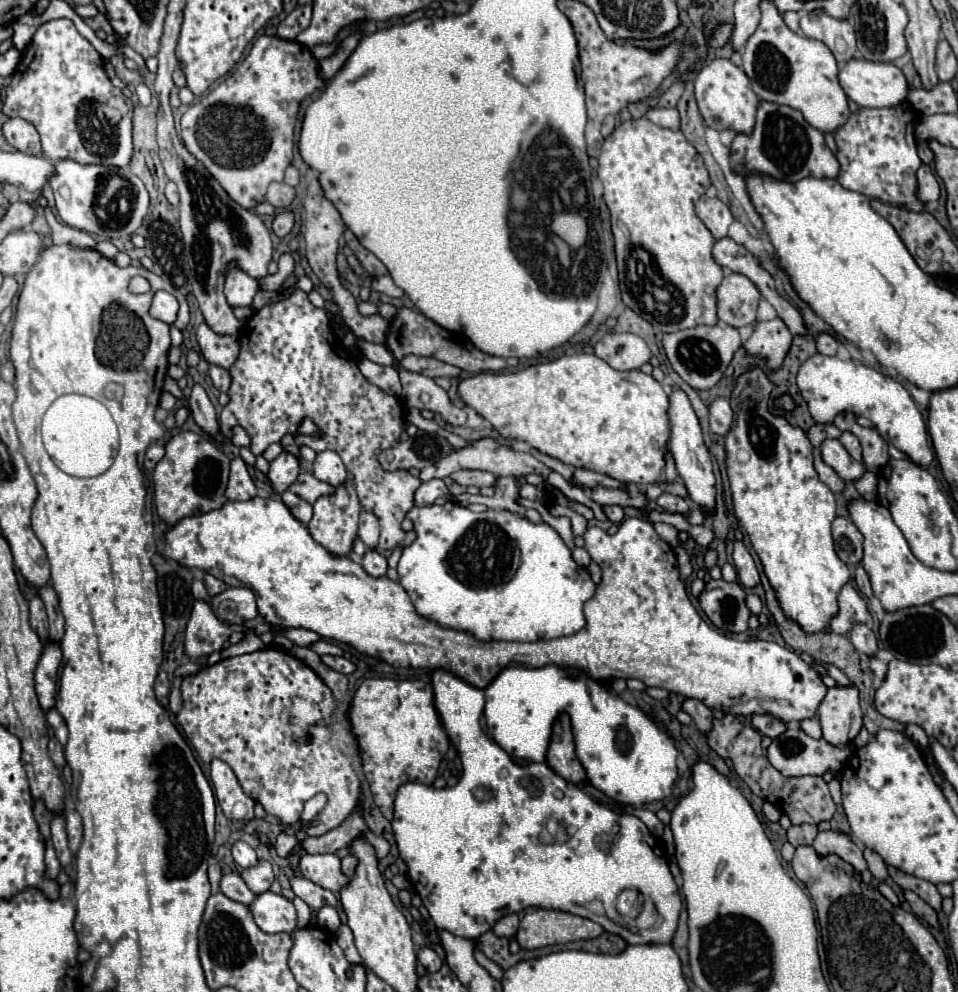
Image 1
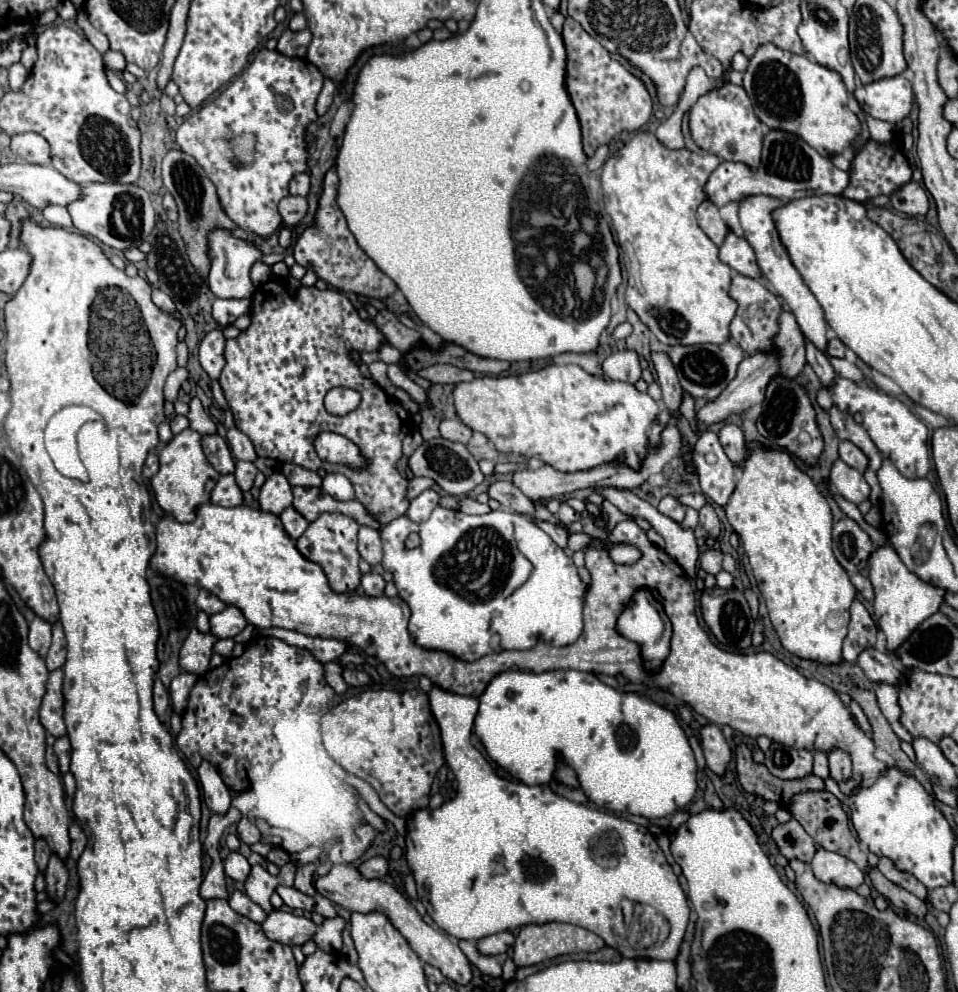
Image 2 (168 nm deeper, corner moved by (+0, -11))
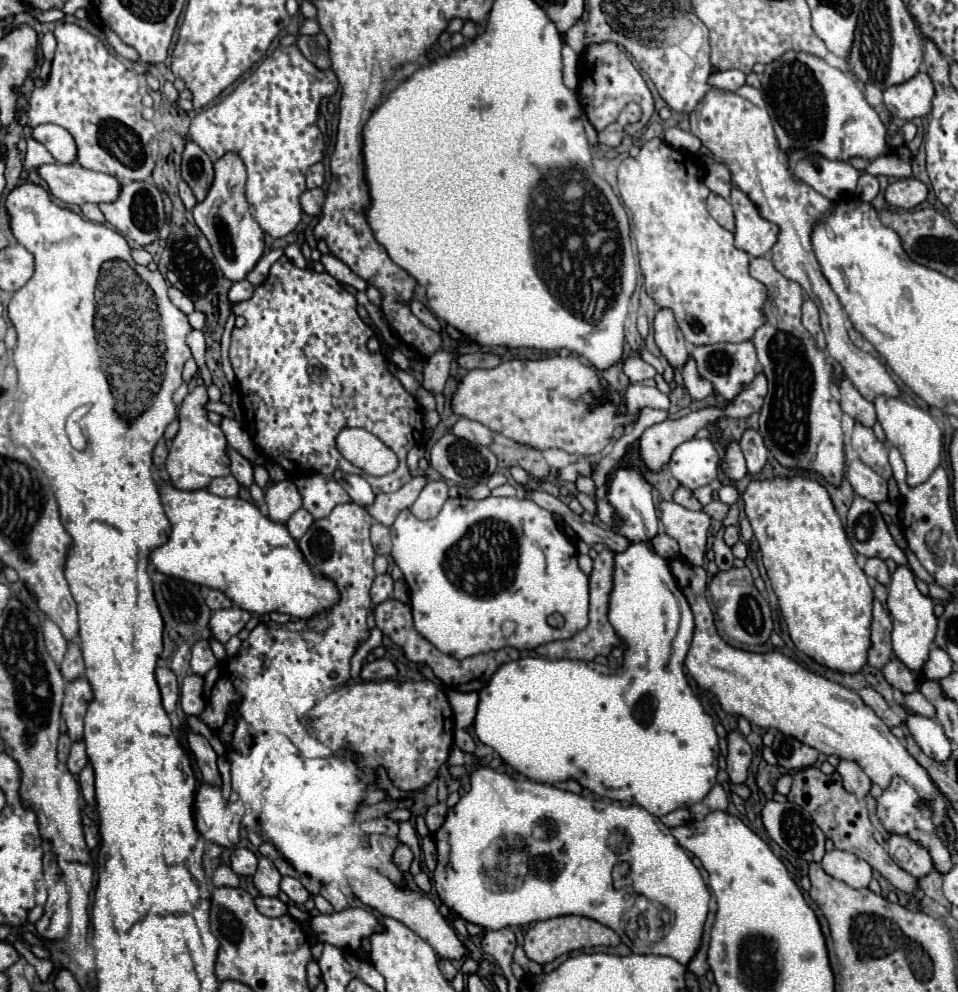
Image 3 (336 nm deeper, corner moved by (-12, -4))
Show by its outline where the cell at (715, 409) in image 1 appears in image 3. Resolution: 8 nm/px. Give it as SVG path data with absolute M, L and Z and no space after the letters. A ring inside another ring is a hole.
M746 430L742 440L740 440L740 448L742 448L742 454L746 458L746 466L748 466L748 472L750 474L760 474L766 460L768 460L768 450L762 442L762 436L756 432L756 430Z

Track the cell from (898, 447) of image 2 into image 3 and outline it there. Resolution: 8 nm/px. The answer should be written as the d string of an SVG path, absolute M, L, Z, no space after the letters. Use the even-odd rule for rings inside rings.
M878 396L874 400L876 412L878 412L878 422L884 428L886 440L896 446L906 462L908 470L908 486L918 486L920 482L926 482L930 474L938 468L940 456L942 456L942 430L934 422L934 418L924 412L922 408L906 404L902 398L884 398Z

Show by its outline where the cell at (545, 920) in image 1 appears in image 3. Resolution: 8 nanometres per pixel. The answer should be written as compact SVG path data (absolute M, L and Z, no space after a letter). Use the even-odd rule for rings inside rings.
M560 916L560 918L550 918L550 920L542 920L530 926L530 930L524 936L524 950L526 956L538 964L546 964L552 962L554 958L572 952L572 950L580 950L580 948L592 948L592 946L618 946L620 944L620 936L610 930L608 926L584 918L584 916Z

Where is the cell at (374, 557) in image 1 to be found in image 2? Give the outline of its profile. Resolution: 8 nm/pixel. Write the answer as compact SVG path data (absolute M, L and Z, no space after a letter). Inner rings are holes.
M372 569L370 573L362 575L362 583L360 583L360 587L362 587L362 591L364 591L366 595L378 597L378 595L384 593L384 579L382 579L380 573L376 573L376 571Z

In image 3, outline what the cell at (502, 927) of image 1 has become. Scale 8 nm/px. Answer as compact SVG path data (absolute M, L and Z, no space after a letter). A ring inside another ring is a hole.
M510 928L486 930L486 934L482 936L482 950L490 954L496 960L496 964L506 972L510 970L514 948L516 948L516 936Z

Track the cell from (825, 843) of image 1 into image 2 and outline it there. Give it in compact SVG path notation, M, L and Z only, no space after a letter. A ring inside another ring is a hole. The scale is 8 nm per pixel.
M818 849L814 859L812 859L812 871L814 875L824 881L824 883L834 883L838 887L850 887L856 889L858 885L864 883L864 871L856 867L854 861L848 861L846 857L834 853L834 851L826 851L826 849Z

